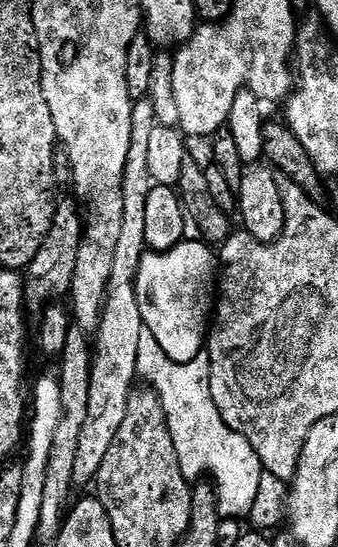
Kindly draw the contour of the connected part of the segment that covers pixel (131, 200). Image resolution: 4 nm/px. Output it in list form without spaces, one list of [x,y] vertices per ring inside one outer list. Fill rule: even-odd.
[[[153,100],[134,102],[132,111],[132,143],[128,147],[128,159],[124,167],[124,224],[116,246],[112,262],[112,279],[108,279],[108,291],[102,318],[97,333],[92,337],[93,361],[91,363],[91,390],[88,396],[88,415],[76,450],[74,479],[79,486],[95,480],[100,471],[100,463],[124,423],[124,411],[128,409],[130,392],[136,387],[138,376],[138,356],[140,355],[140,331],[144,328],[140,305],[136,299],[136,275],[140,271],[142,256],[148,252],[144,239],[144,218],[148,212],[148,195],[155,183],[148,171],[148,142],[152,131],[160,124],[158,109]]]

